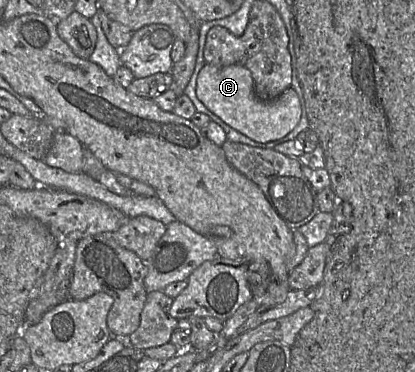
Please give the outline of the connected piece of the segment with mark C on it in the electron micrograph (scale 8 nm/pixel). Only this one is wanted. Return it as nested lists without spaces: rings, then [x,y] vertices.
[[[205,63],[197,79],[196,95],[228,126],[259,143],[285,137],[298,125],[301,118],[299,97],[292,87],[272,101],[262,101],[254,93],[251,72],[242,65],[218,67]]]

